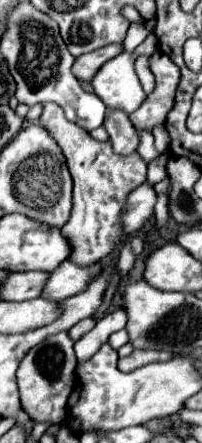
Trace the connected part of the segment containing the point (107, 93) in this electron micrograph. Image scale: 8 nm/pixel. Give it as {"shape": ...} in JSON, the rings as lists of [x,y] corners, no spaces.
{"shape":[[[149,35],[133,53],[121,53],[113,57],[95,73],[91,85],[93,93],[109,107],[121,109],[125,113],[133,113],[145,99],[145,91],[141,89],[139,77],[135,73],[135,59],[139,55],[147,55],[157,51],[157,39]]]}

